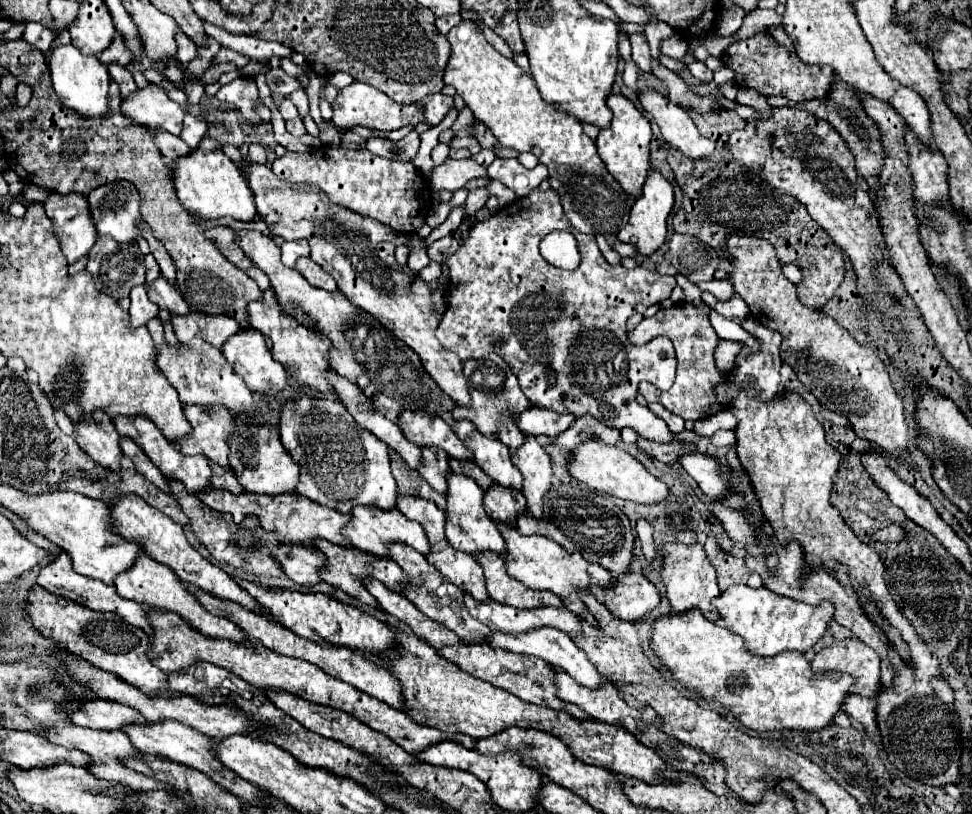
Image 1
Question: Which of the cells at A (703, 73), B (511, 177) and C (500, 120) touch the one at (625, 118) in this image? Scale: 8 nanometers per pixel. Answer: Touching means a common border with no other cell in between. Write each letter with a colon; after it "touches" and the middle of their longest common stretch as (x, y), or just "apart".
A: apart
B: apart
C: touches (608, 170)

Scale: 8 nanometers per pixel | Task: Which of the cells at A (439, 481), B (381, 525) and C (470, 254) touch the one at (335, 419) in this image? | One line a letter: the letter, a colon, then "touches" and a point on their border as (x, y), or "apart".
A: touches (429, 484)
B: touches (372, 506)
C: apart

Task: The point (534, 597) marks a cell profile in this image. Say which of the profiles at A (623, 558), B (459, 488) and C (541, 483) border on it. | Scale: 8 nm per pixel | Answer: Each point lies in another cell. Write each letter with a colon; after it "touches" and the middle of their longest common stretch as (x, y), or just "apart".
A: apart
B: touches (491, 551)
C: apart

